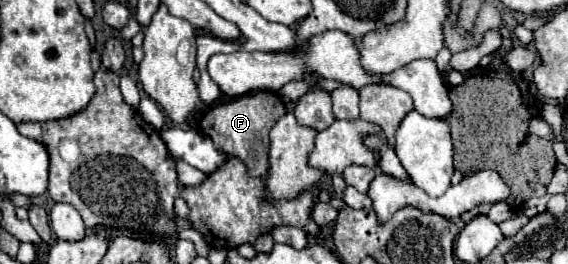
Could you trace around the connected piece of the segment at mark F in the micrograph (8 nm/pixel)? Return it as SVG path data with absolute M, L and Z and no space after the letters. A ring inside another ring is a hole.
M257 91L235 99L223 99L221 103L213 105L213 109L209 109L201 119L201 131L207 133L215 141L215 145L223 149L227 155L241 157L249 165L251 175L265 175L269 165L267 161L269 131L285 113L287 107L275 93Z

